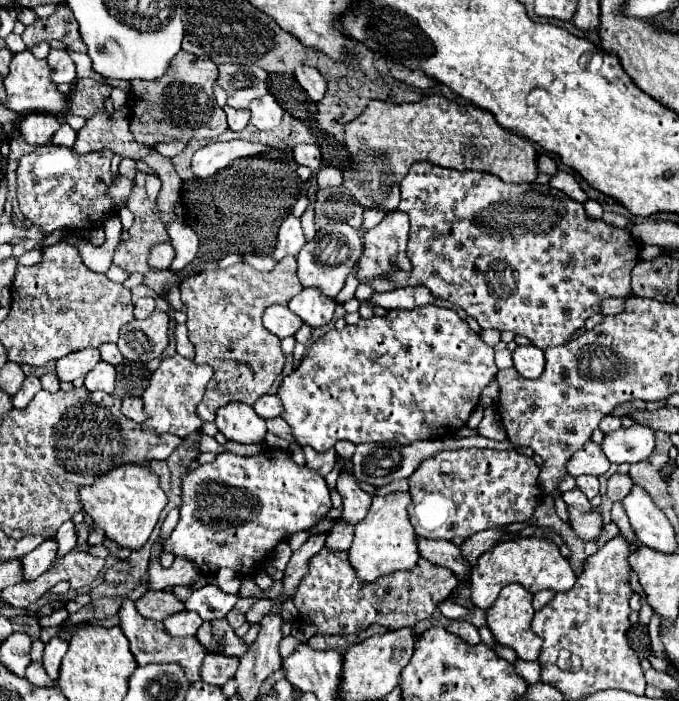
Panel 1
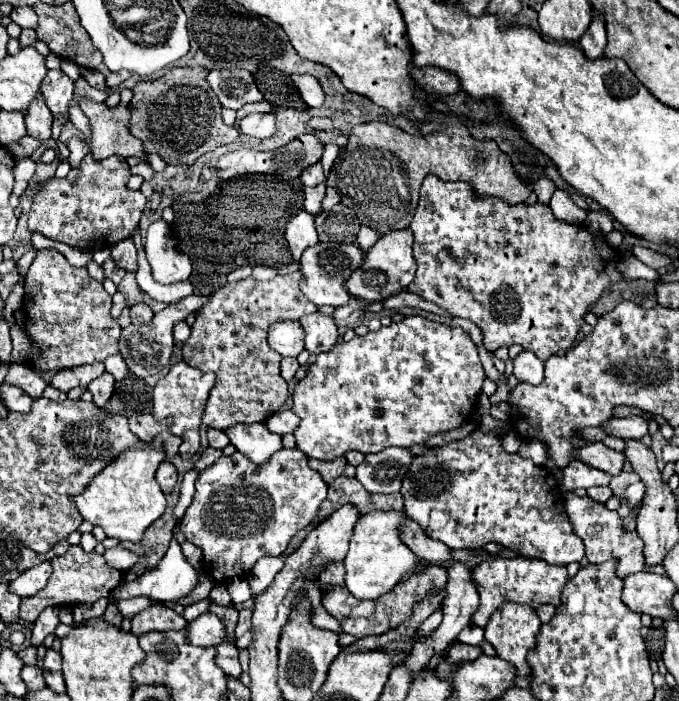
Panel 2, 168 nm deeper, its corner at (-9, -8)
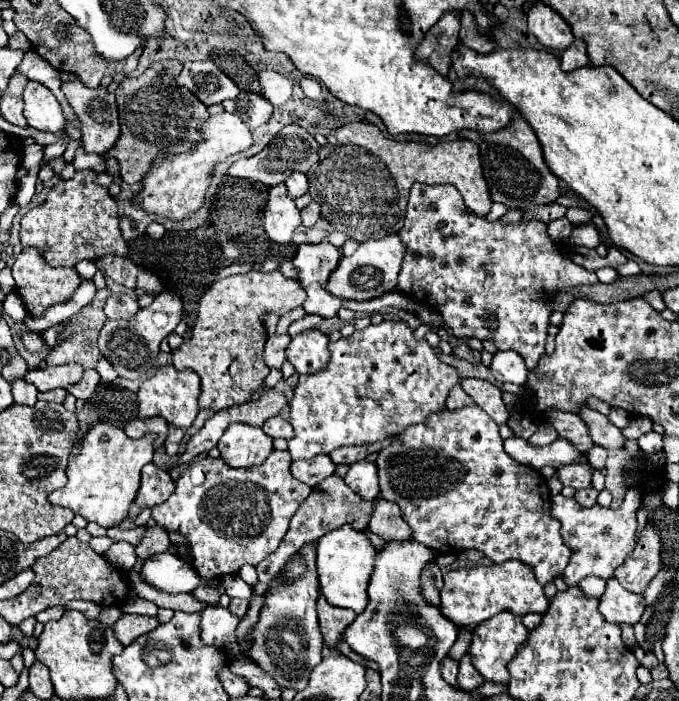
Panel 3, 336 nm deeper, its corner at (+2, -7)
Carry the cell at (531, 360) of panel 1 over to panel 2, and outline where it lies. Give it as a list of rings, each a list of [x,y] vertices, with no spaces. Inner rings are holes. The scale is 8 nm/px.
[[[520,352],[514,358],[514,372],[512,372],[520,382],[528,384],[540,384],[544,378],[544,362],[538,360],[532,352]]]

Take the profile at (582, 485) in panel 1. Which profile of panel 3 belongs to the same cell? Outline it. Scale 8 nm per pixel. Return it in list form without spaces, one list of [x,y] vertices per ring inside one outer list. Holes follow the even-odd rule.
[[[589,487],[589,489],[579,489],[573,497],[577,499],[577,503],[581,503],[581,507],[593,507],[597,503],[597,495],[599,493],[593,487]]]

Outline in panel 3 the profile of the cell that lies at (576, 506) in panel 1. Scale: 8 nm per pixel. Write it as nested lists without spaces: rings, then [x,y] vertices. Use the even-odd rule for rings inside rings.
[[[631,487],[619,509],[593,505],[589,509],[581,507],[573,497],[555,495],[551,499],[551,515],[561,523],[563,543],[571,551],[569,565],[563,571],[563,581],[567,585],[577,585],[587,575],[597,575],[601,579],[611,579],[613,571],[629,557],[635,547],[635,531],[637,531],[637,511],[641,507],[641,495],[635,487]]]

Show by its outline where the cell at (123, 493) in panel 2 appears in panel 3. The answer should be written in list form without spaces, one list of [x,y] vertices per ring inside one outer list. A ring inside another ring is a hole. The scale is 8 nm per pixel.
[[[97,423],[69,457],[67,485],[49,493],[49,501],[59,507],[69,507],[75,515],[99,523],[105,529],[119,525],[139,491],[143,465],[153,459],[153,441],[155,435],[129,439],[123,429]]]

